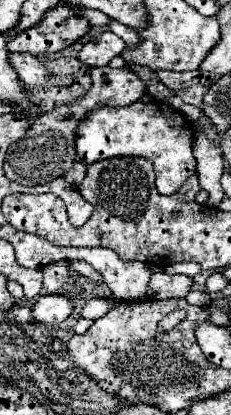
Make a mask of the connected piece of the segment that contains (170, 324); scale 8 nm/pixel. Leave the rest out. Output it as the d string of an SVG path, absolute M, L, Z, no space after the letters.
M174 310L174 312L170 312L168 316L164 316L160 320L158 332L170 332L170 330L174 330L184 318L186 318L186 310Z

